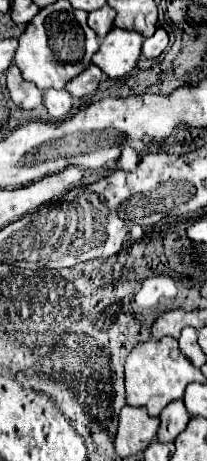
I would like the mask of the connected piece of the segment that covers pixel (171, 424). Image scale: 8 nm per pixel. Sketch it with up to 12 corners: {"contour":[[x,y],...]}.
{"contour":[[183,400],[167,404],[159,418],[159,442],[173,442],[187,426]]}

